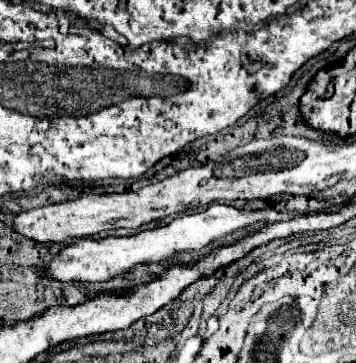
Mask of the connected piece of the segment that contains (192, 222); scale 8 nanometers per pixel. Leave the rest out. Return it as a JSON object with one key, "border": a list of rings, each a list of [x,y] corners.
{"border":[[[211,203],[205,211],[193,213],[193,215],[181,215],[175,221],[171,221],[169,225],[151,229],[151,231],[141,231],[137,235],[131,237],[107,237],[107,239],[79,239],[75,243],[65,245],[55,257],[53,261],[45,267],[45,277],[47,279],[55,279],[55,281],[109,281],[115,275],[121,275],[125,271],[129,271],[131,267],[139,265],[139,263],[159,263],[167,257],[171,257],[177,251],[185,251],[185,249],[203,249],[207,243],[211,243],[213,239],[225,237],[237,229],[249,227],[249,225],[267,225],[267,223],[275,223],[275,221],[287,221],[295,215],[301,215],[297,211],[291,213],[277,213],[277,211],[241,211],[229,205],[219,205],[219,203]]]}

